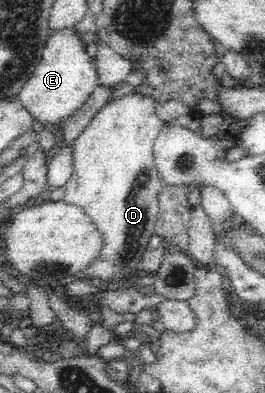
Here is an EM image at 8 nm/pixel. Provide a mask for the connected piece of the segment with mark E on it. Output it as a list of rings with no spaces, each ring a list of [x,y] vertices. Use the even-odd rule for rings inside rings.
[[[62,28],[50,30],[40,61],[25,80],[17,98],[36,120],[37,128],[48,123],[62,124],[88,100],[99,86],[98,72],[78,30]]]

